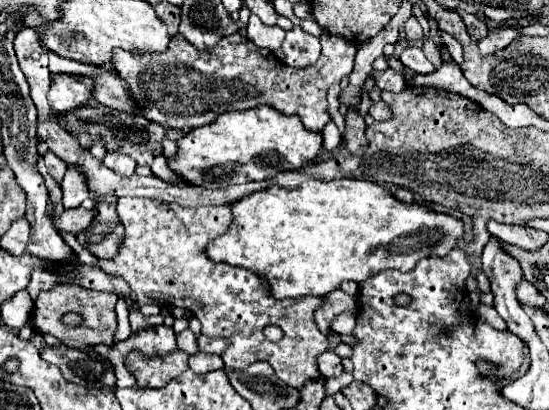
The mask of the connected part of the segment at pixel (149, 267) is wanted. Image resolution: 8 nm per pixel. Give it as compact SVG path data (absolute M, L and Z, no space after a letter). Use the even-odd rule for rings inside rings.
M118 198L118 216L126 226L124 244L112 260L100 260L100 268L108 274L122 276L130 288L134 298L140 306L144 304L158 304L158 306L172 306L184 308L192 312L202 322L202 334L214 338L228 338L228 350L222 354L224 368L228 370L244 370L252 362L266 360L274 368L276 376L286 382L288 386L304 386L304 382L312 382L312 378L320 376L316 366L316 358L328 350L328 338L316 328L314 312L324 304L324 298L298 298L298 300L276 300L268 294L268 282L252 270L244 270L240 266L228 266L226 262L212 262L204 254L210 240L218 238L220 234L228 232L232 224L232 208L228 204L222 206L198 206L198 208L182 208L172 206L162 200L154 198ZM268 324L276 324L284 330L284 338L280 342L270 342L262 330Z

